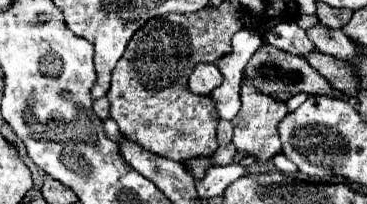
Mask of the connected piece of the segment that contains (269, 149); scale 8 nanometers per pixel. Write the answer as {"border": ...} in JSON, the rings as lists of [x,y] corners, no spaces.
{"border":[[[243,83],[241,87],[241,111],[235,115],[235,119],[231,121],[235,127],[235,135],[233,135],[233,145],[239,153],[245,153],[245,157],[255,157],[253,167],[265,169],[271,159],[281,153],[281,139],[277,133],[277,125],[279,121],[287,115],[287,107],[283,101],[275,101],[269,95],[259,93],[257,89],[253,89],[249,83]]]}

